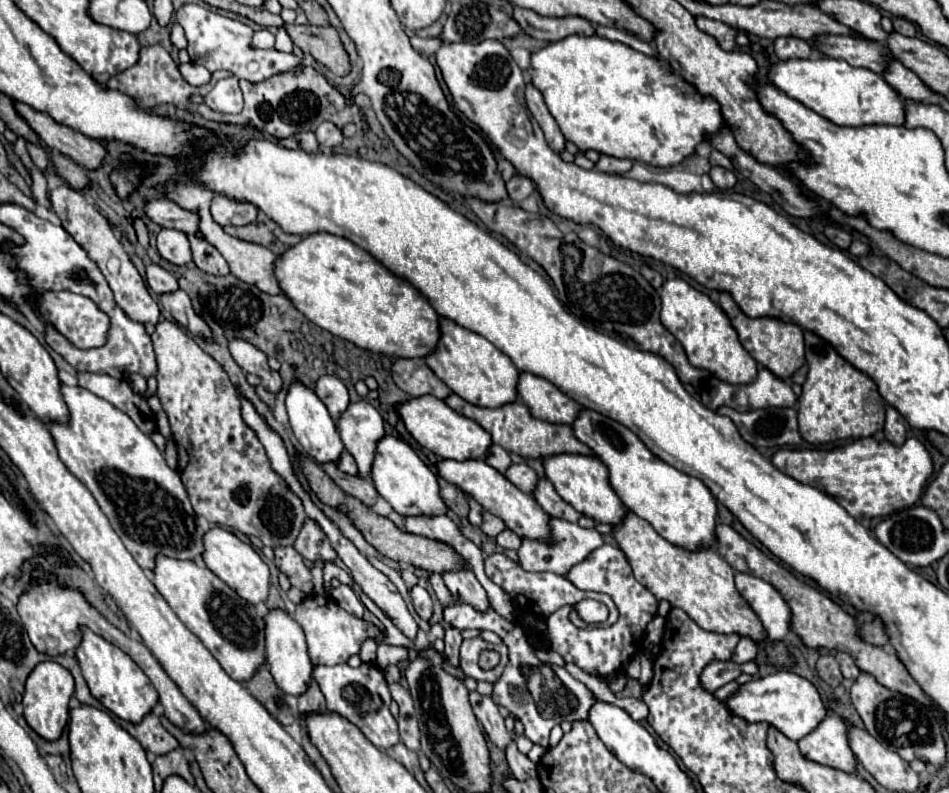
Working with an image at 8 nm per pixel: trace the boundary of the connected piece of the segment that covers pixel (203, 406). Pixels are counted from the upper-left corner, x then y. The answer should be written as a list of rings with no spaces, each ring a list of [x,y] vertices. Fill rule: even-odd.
[[[160,321],[156,325],[152,343],[158,361],[158,399],[172,427],[172,437],[178,447],[178,473],[196,515],[206,517],[208,523],[232,527],[244,535],[254,535],[270,547],[292,545],[306,519],[302,501],[290,491],[290,487],[286,487],[286,481],[276,471],[270,471],[270,459],[266,459],[262,443],[258,443],[254,431],[242,423],[242,403],[238,403],[238,393],[230,383],[228,373],[196,343],[194,337],[186,335],[172,321]]]

